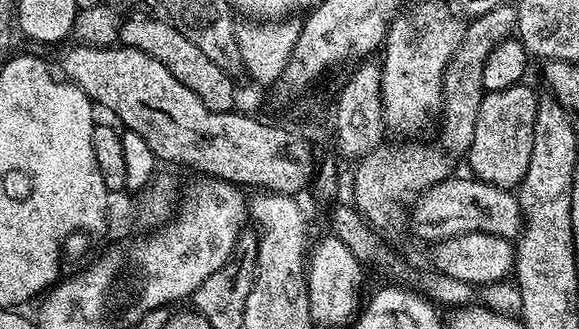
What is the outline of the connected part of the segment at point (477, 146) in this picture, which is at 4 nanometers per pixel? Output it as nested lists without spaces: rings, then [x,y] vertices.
[[[521,82],[506,90],[484,93],[474,138],[468,144],[466,153],[466,161],[472,167],[471,175],[475,179],[509,190],[515,189],[524,180],[530,166],[530,154],[534,150],[534,122],[538,103],[538,96],[526,85]]]

